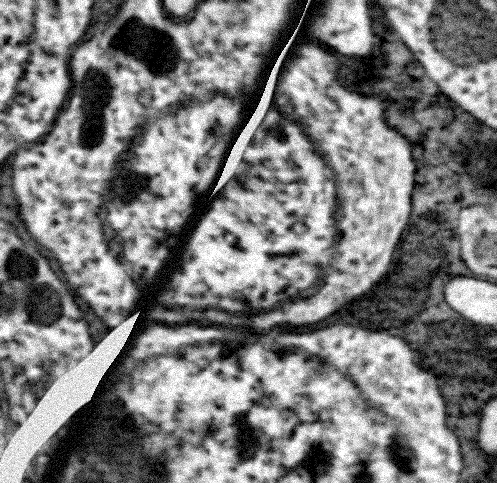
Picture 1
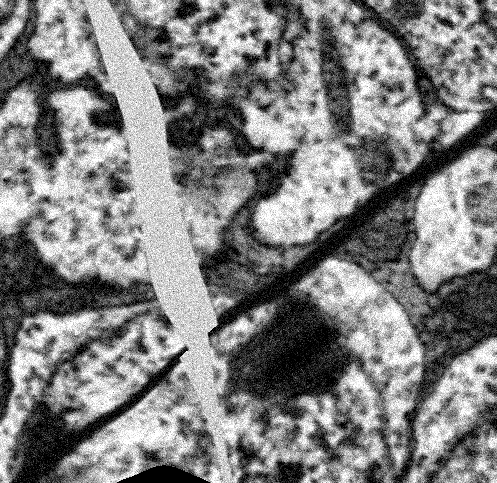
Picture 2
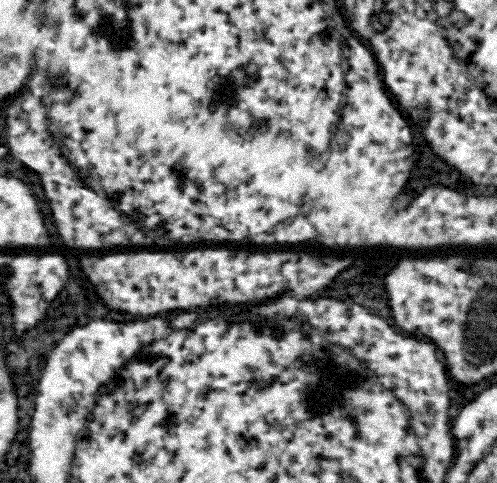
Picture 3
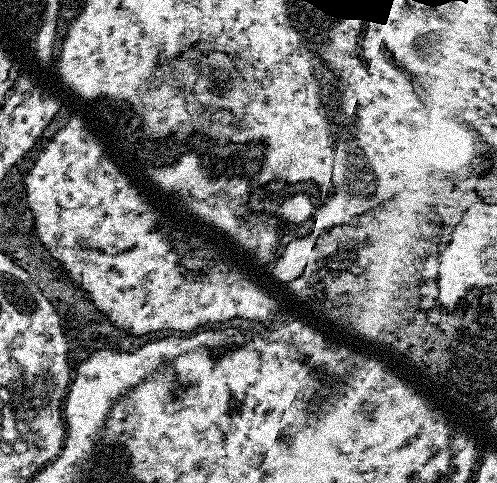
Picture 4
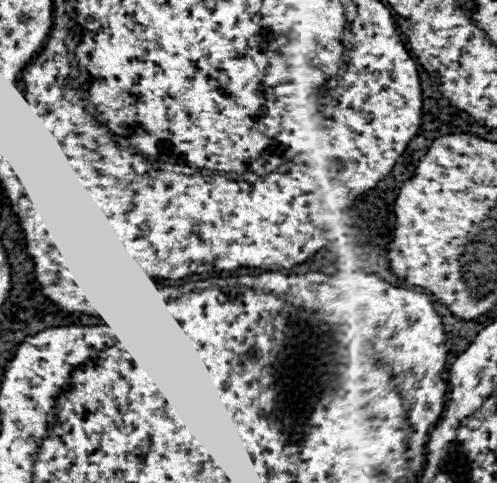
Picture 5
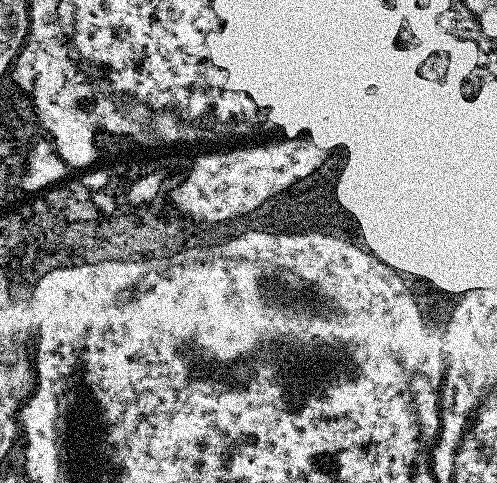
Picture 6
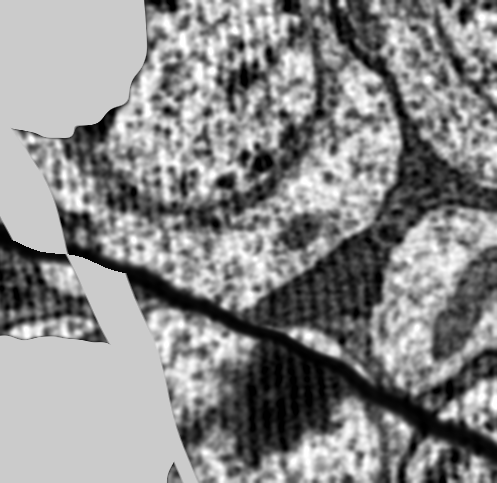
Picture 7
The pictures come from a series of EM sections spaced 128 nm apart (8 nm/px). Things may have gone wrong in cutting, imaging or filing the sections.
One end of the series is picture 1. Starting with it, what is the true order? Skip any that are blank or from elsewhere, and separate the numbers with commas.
1, 4, 2, 6, 7, 5, 3

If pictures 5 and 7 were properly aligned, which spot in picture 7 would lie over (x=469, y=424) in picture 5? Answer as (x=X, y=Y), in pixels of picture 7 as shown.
(x=445, y=455)

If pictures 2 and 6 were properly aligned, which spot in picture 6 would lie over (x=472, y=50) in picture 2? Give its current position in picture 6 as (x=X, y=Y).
(x=444, y=20)

